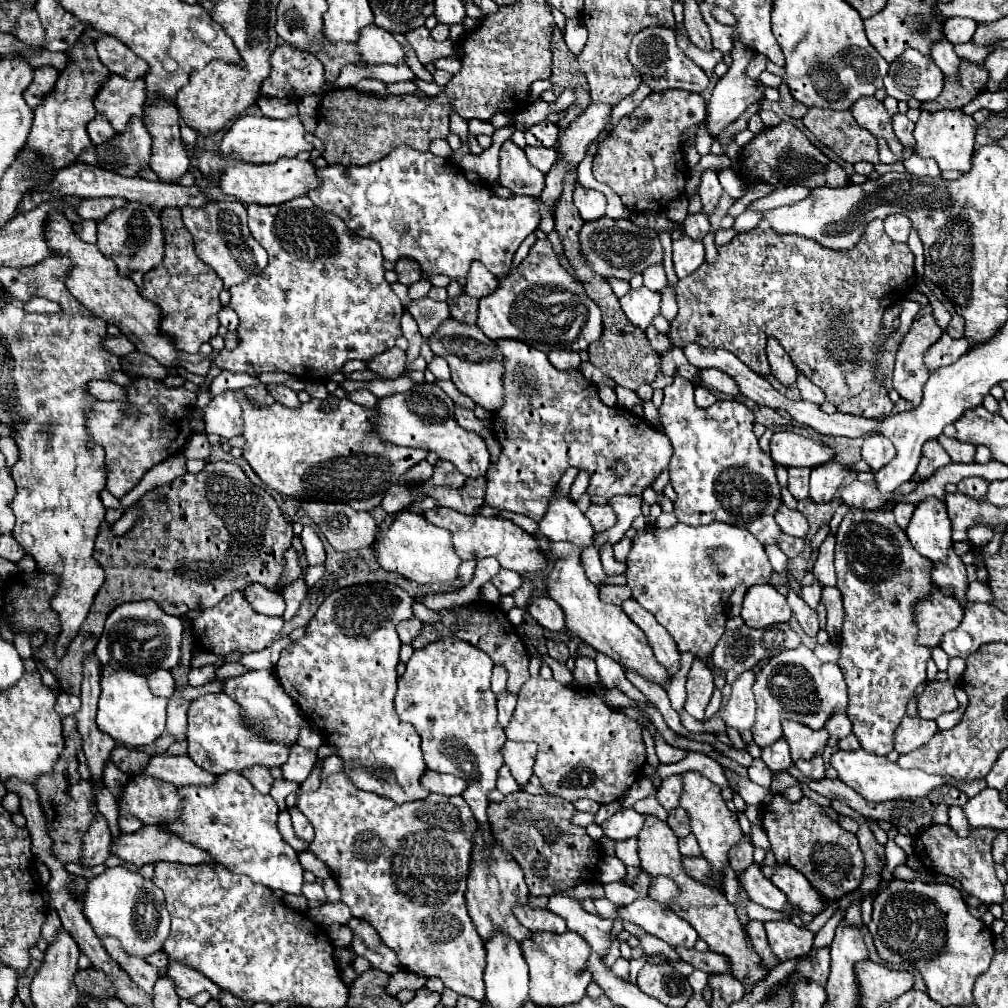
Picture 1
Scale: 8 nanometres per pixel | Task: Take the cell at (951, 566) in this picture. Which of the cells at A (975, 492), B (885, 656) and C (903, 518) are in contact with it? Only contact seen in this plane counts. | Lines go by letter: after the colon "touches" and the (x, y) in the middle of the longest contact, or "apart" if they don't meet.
A: apart
B: touches (930, 575)
C: apart

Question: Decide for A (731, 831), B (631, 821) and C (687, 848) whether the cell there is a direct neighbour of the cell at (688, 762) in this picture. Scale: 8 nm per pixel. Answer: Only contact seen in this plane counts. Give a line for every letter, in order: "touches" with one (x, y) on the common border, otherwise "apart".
A: touches (702, 775)
B: apart
C: apart

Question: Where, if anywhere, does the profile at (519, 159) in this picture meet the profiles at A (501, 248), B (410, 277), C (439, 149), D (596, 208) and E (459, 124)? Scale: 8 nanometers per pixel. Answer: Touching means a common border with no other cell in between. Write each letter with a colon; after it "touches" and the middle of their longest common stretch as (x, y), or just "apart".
A: touches (525, 195)
B: apart
C: apart
D: apart
E: apart

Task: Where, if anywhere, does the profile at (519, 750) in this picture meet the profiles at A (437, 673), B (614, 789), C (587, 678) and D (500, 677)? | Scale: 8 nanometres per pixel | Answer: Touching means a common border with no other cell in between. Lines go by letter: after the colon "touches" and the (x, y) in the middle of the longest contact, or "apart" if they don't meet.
A: touches (501, 752)
B: touches (527, 741)
C: apart
D: apart

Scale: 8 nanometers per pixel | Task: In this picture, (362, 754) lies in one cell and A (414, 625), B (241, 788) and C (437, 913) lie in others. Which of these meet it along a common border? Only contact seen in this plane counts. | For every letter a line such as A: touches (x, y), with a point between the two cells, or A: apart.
A: touches (397, 632)
B: apart
C: touches (377, 793)

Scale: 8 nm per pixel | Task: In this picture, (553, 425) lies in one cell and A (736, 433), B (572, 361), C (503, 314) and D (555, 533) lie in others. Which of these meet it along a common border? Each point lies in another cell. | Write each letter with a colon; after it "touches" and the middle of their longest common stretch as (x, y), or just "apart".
A: touches (670, 447)
B: touches (556, 367)
C: touches (524, 342)
D: touches (547, 507)

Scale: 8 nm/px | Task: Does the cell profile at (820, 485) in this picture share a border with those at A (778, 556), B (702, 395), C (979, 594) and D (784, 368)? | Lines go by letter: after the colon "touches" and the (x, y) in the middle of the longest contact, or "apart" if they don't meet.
A: apart
B: apart
C: apart
D: apart

